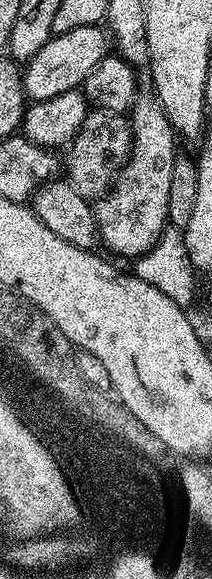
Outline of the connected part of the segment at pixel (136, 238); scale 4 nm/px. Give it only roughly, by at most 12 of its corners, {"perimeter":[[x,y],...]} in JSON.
{"perimeter":[[151,94],[95,209],[98,239],[146,254],[168,226],[177,133]]}

